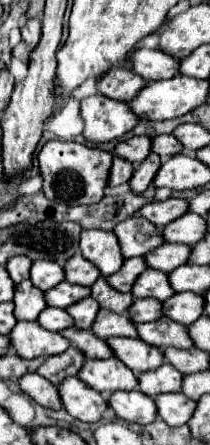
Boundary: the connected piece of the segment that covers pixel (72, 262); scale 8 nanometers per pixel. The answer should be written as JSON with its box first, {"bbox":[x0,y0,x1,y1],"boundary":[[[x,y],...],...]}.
{"bbox":[64,254,100,286],"boundary":[[[74,254],[66,264],[64,264],[64,278],[70,284],[78,284],[78,286],[92,286],[94,280],[98,280],[100,272],[98,268],[94,268],[86,258],[82,258],[80,254]]]}

